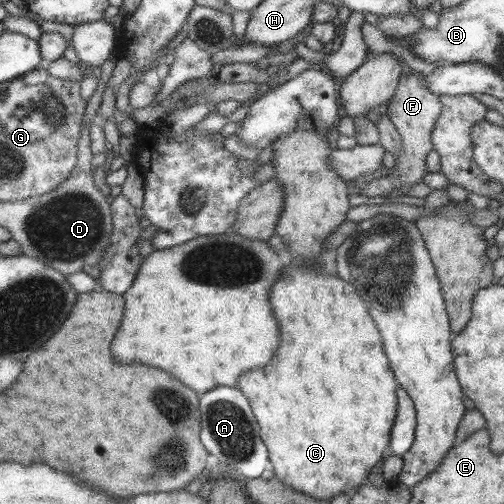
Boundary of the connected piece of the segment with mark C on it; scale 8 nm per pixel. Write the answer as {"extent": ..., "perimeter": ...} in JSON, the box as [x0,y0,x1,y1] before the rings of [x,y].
{"extent":[237,263,399,500],"perimeter":[[[322,263],[313,264],[313,266],[293,266],[291,264],[284,266],[281,269],[281,274],[279,274],[279,280],[275,280],[275,284],[271,284],[271,287],[269,287],[269,304],[271,304],[273,316],[275,316],[275,320],[279,324],[281,342],[279,342],[273,358],[267,362],[267,366],[255,368],[255,370],[247,370],[237,380],[237,388],[249,400],[248,404],[251,406],[251,412],[255,416],[257,424],[259,424],[259,438],[267,446],[269,462],[275,468],[277,480],[296,491],[299,490],[299,492],[311,495],[316,499],[329,500],[340,493],[350,494],[353,489],[366,482],[369,470],[381,460],[381,452],[388,445],[390,428],[394,423],[397,412],[396,390],[399,386],[391,369],[387,366],[388,358],[385,358],[386,354],[383,354],[379,332],[377,332],[371,316],[367,314],[365,304],[359,302],[359,300],[361,298],[357,296],[353,285],[347,284],[345,280],[339,280],[337,276],[329,274]]]}

